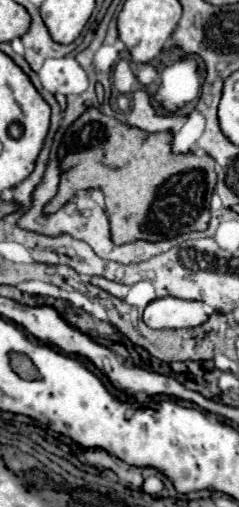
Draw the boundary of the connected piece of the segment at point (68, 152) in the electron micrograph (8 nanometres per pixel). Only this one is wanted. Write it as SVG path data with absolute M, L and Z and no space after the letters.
M98 109L84 111L64 133L62 143L56 151L60 159L60 185L54 199L44 205L44 213L56 213L64 203L68 203L80 189L100 189L106 199L106 213L110 219L112 243L124 245L132 241L164 241L190 231L206 231L210 223L210 199L216 185L214 159L208 155L174 155L172 153L172 133L146 133L130 127L114 117L104 115Z

